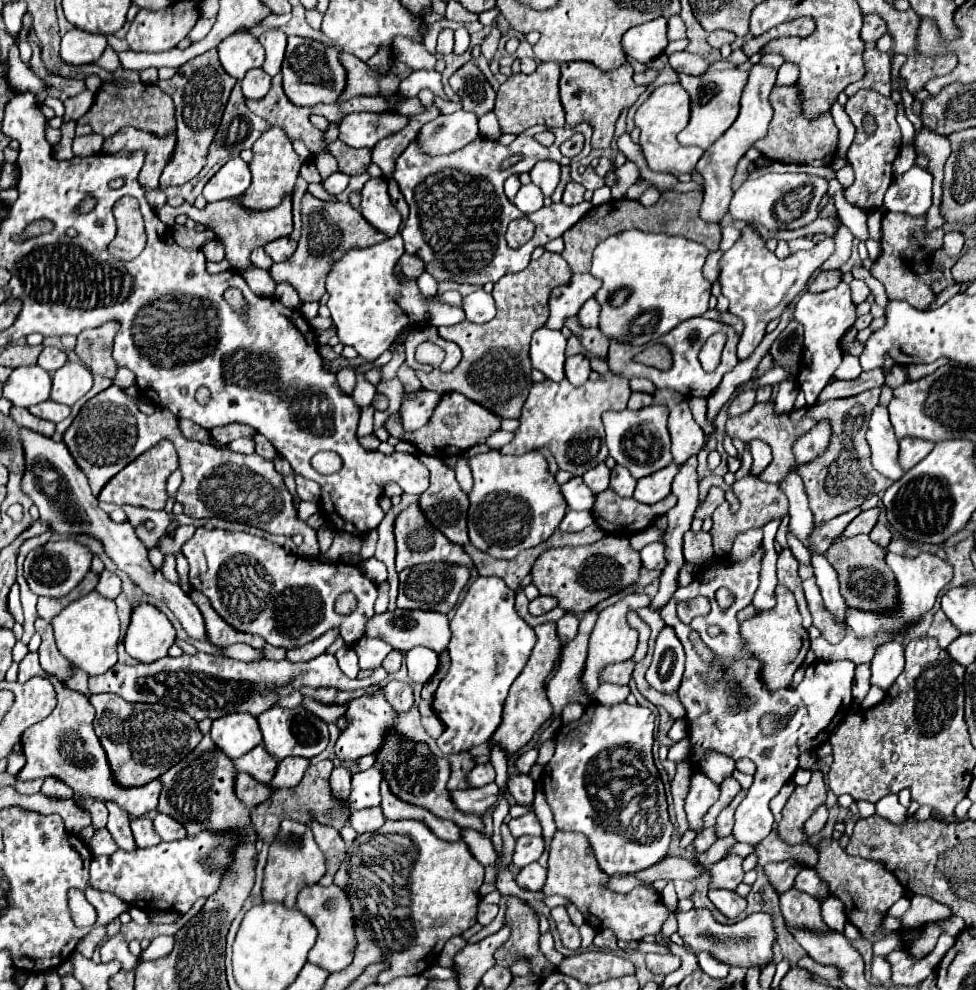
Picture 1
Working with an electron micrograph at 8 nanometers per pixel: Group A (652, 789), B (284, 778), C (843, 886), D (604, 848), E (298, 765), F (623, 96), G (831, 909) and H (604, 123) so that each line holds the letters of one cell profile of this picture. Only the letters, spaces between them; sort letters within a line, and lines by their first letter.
A D
B E
C
F H
G

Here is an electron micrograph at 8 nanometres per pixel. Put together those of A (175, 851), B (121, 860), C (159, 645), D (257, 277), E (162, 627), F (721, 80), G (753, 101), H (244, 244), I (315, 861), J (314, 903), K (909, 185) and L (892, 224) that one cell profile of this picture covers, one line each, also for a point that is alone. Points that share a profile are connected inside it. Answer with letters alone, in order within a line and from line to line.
A B
C E
D
F
G
H
I
J
K
L

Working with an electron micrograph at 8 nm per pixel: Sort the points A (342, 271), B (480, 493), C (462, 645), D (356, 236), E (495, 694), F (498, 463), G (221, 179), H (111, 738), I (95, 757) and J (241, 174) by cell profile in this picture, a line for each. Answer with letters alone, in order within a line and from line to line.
A
B F
C E
D
G J
H
I

